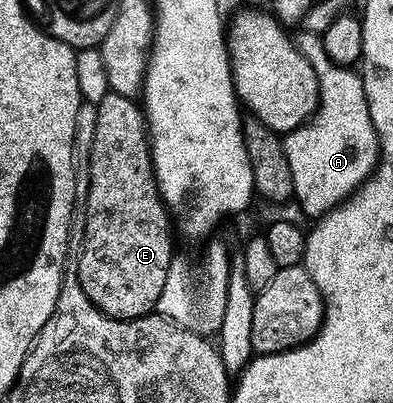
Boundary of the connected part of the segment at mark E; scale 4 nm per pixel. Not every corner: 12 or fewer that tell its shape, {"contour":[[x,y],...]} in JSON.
{"contour":[[96,104],[76,259],[97,310],[155,313],[176,251],[143,107]]}

